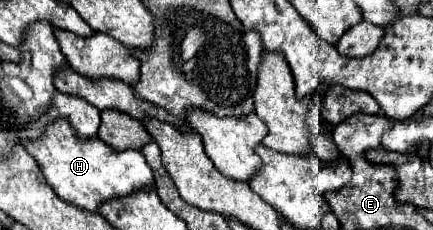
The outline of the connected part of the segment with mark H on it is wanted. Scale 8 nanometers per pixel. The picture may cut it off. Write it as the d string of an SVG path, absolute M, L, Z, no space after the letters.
M55 120L47 124L37 140L23 140L21 144L31 156L35 156L57 196L89 212L97 212L99 204L109 198L121 198L153 184L153 172L139 150L115 152L97 136L81 138L67 120Z

